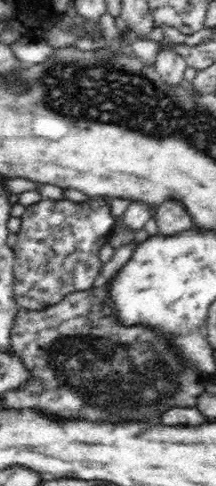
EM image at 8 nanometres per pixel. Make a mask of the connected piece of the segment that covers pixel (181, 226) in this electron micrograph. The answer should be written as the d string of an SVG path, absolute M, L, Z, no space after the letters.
M165 201L153 211L160 235L174 236L195 228L193 218L179 201Z

